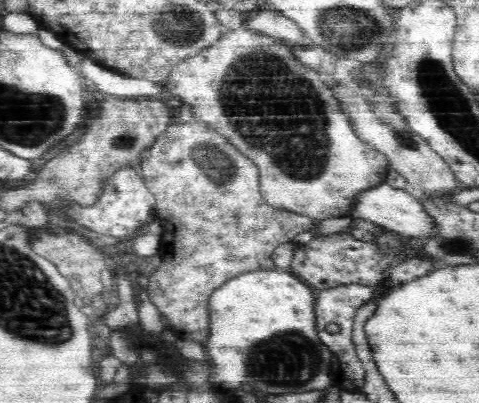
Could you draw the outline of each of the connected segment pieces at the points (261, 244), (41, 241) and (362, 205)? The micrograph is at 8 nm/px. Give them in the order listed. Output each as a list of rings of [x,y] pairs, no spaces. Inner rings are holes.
[[[174,113],[173,118],[166,124],[164,132],[160,132],[156,140],[140,152],[137,157],[137,166],[141,171],[144,184],[155,196],[155,213],[164,223],[162,247],[158,252],[161,264],[148,277],[149,284],[146,288],[148,298],[161,316],[166,318],[168,329],[176,337],[203,344],[209,334],[209,309],[206,304],[208,294],[214,288],[218,288],[224,280],[240,272],[248,272],[256,268],[274,268],[270,258],[272,250],[279,244],[294,242],[298,232],[310,230],[314,226],[315,219],[298,212],[288,211],[286,208],[268,206],[268,202],[264,202],[264,196],[260,192],[258,166],[250,158],[246,158],[234,144],[230,144],[228,138],[218,134],[210,124],[195,115],[193,117],[190,122],[182,122],[182,120],[178,122],[179,117]]]
[[[31,229],[33,234],[32,246],[36,252],[42,256],[48,257],[48,260],[55,262],[64,276],[70,278],[70,274],[79,274],[79,280],[82,284],[83,296],[86,300],[93,300],[93,297],[100,296],[104,299],[104,306],[102,312],[116,308],[120,304],[120,298],[117,295],[116,286],[112,285],[112,289],[106,288],[100,281],[100,274],[105,269],[105,254],[98,246],[93,245],[87,241],[83,236],[75,232],[68,231],[64,236],[54,236],[43,231],[36,231]]]
[[[387,183],[376,185],[376,188],[364,191],[359,196],[351,216],[367,218],[388,230],[393,230],[404,236],[423,240],[443,237],[441,236],[443,230],[439,228],[437,220],[423,207],[423,204],[418,199],[405,189],[393,188]]]

